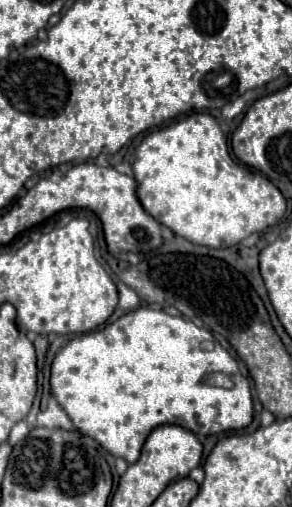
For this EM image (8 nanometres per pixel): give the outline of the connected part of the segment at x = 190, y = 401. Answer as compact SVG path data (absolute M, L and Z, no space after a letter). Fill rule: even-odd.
M144 304L139 309L119 317L115 323L79 335L53 359L51 365L51 393L65 409L71 423L83 433L101 443L115 457L123 457L127 463L139 459L141 447L147 435L157 425L179 425L199 435L217 435L225 431L245 429L253 421L253 399L247 377L239 373L237 361L217 343L213 351L203 351L201 341L211 339L207 329L199 329L193 321L183 316L169 315L161 309ZM209 373L225 373L235 383L233 389L221 389L205 385L203 379Z

